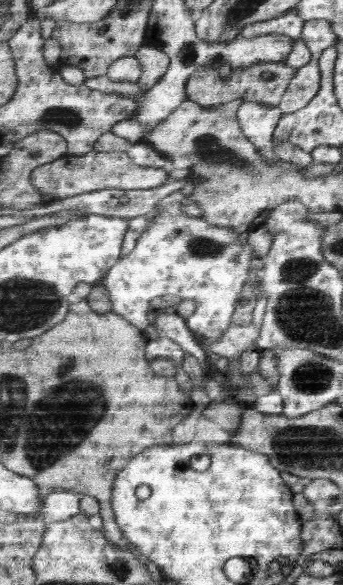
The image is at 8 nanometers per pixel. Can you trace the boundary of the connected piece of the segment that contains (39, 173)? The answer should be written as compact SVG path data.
M112 150L100 153L92 151L80 156L66 153L56 161L37 167L31 173L30 179L38 193L52 200L59 200L100 189L150 189L162 185L169 179L169 174L165 169L136 165L129 157L128 151Z

